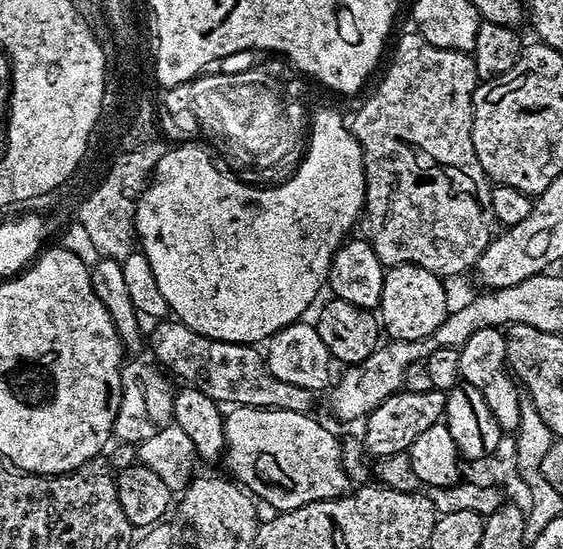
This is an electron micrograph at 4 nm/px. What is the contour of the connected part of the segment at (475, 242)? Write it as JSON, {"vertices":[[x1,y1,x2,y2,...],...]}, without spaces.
{"vertices":[[416,33,405,35,397,43,393,51,393,60,381,79,381,84,373,91,373,96,362,105,351,119,351,130,357,143,361,146,361,160,365,163,365,206,363,208,364,234,369,244,375,249,379,261,386,268,398,267,404,263,410,263,416,267,427,269,431,273,448,277,448,275,461,275,465,270,476,268,483,249,487,249,490,239,494,238,495,220,491,213,491,193,493,187,491,180,486,175,483,165,479,165,479,157,475,153,473,144,473,94,479,80,477,70,473,64,472,54,463,51,452,51,451,49,439,49,431,45,423,36]]}

